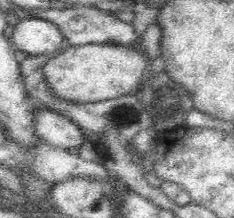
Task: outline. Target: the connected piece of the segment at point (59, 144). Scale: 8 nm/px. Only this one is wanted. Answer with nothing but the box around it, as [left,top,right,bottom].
[37,110,87,150]

